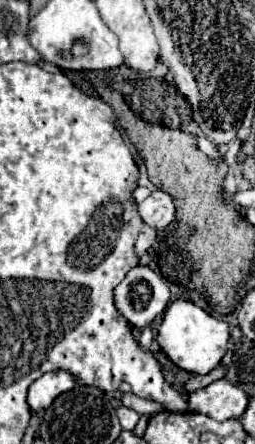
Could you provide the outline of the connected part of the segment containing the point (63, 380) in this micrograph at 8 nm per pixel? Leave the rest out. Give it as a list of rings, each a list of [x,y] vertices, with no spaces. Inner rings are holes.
[[[67,371],[45,373],[43,377],[39,377],[37,381],[31,383],[31,387],[27,391],[27,403],[29,403],[33,413],[43,411],[43,409],[47,409],[51,405],[51,401],[57,395],[73,389],[75,385],[77,385],[75,377],[71,373],[67,373]]]

